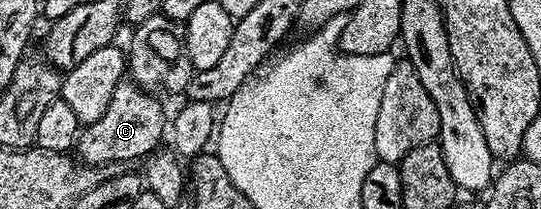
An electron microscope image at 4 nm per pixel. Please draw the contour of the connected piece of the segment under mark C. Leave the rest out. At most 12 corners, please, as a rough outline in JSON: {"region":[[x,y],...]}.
{"region":[[134,81],[86,124],[88,165],[130,164],[160,146],[163,107]]}

